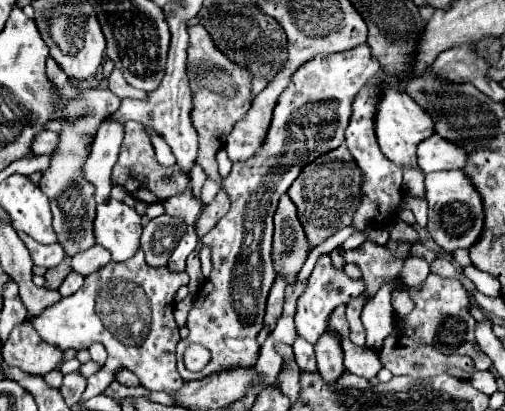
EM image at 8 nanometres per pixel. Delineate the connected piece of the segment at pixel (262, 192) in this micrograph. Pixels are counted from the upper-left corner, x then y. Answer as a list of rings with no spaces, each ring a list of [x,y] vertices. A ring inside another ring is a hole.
[[[367,45],[313,57],[297,69],[291,83],[281,93],[261,153],[247,161],[233,163],[233,169],[225,179],[231,209],[207,235],[201,237],[201,241],[213,249],[213,269],[209,279],[205,279],[197,291],[193,309],[189,311],[189,337],[181,339],[177,345],[177,369],[185,381],[257,363],[259,345],[255,337],[263,327],[265,301],[275,279],[271,241],[277,201],[297,179],[303,165],[343,143],[345,127],[351,117],[351,101],[377,71],[379,63],[371,59]],[[193,343],[203,345],[211,353],[211,361],[197,373],[191,373],[183,363],[183,353]]]

